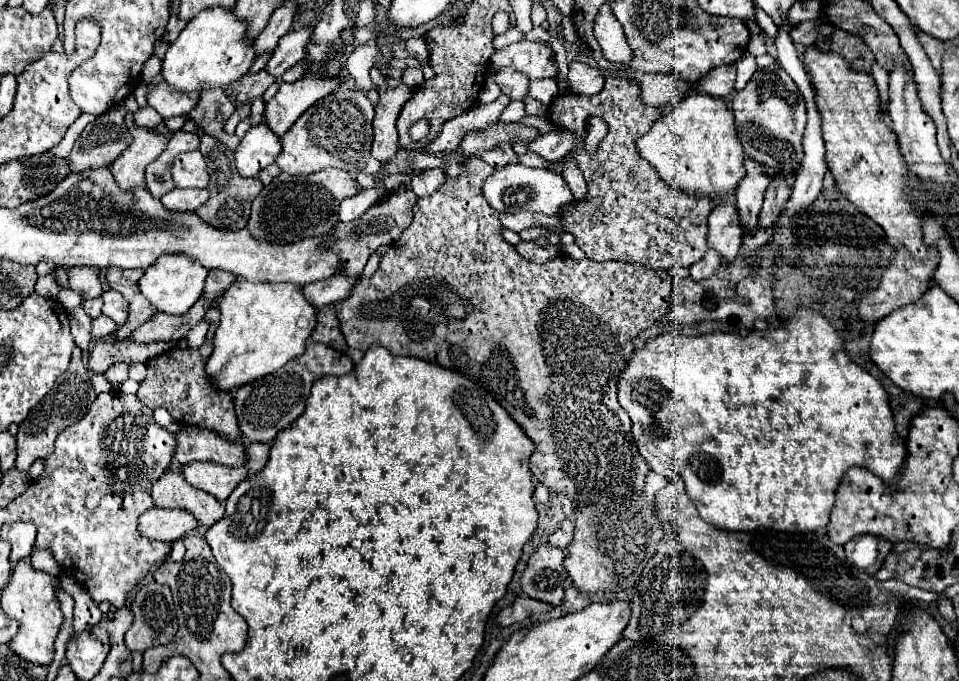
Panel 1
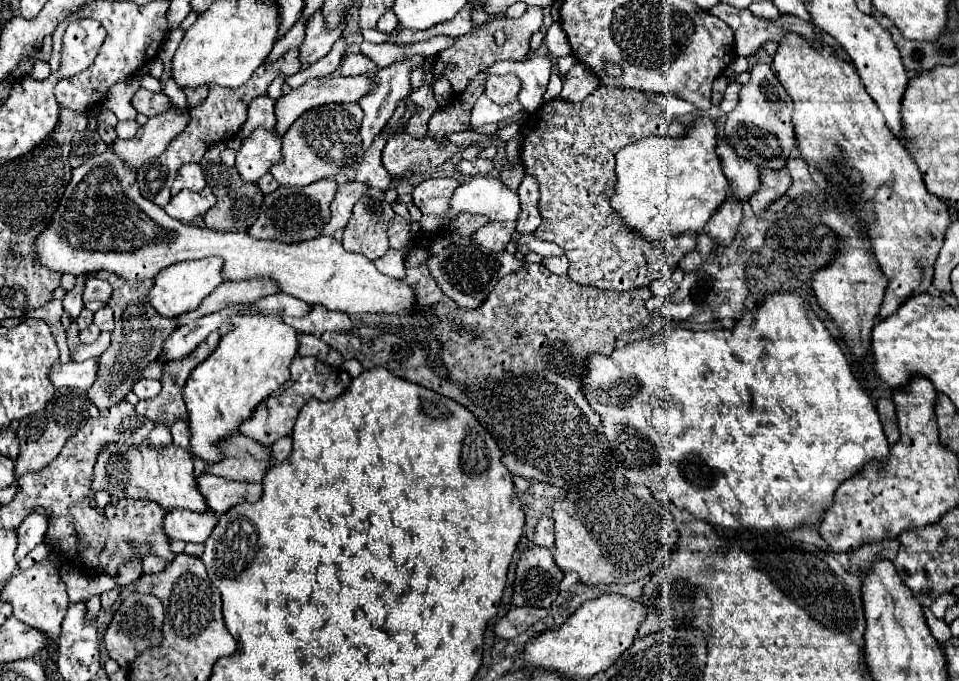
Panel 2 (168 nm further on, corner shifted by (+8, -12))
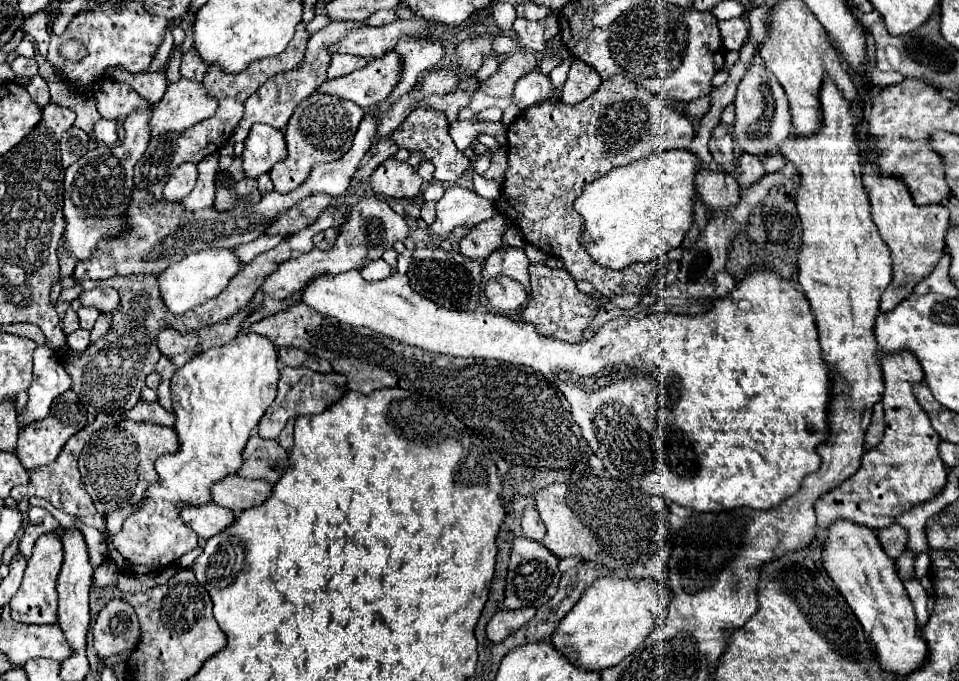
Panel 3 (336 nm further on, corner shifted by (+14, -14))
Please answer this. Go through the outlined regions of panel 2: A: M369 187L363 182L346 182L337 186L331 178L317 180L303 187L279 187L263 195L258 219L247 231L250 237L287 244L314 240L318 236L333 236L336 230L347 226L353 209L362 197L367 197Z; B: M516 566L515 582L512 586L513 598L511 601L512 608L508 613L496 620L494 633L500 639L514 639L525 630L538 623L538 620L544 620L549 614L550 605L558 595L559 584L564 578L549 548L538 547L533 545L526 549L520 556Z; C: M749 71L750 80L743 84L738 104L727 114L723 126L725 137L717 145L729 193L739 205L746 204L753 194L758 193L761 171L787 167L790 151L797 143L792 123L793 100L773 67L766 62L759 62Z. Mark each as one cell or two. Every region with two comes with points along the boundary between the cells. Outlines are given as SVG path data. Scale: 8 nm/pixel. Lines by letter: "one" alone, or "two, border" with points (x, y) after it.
A: two, border (337, 186), (329, 204), (330, 217), (321, 230), (322, 234)
B: two, border (512, 606), (535, 606), (548, 609)
C: two, border (722, 139), (739, 156), (749, 159), (760, 171)

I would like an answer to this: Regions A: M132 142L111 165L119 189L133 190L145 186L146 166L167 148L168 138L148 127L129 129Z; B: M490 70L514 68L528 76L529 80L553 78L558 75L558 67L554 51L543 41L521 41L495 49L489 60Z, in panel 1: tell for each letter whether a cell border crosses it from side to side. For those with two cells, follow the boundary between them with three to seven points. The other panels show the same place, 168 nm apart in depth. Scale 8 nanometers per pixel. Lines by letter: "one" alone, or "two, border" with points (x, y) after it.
A: one
B: one

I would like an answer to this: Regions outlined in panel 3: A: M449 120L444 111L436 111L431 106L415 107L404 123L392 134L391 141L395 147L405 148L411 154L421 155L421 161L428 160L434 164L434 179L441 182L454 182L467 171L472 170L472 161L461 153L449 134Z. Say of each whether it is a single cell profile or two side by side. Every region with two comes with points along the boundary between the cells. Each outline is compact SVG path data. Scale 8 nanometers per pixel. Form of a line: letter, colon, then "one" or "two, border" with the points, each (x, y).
A: one

